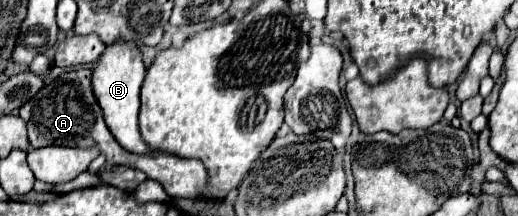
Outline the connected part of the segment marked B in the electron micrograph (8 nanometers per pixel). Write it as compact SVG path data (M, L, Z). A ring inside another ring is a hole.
M120 39L106 47L100 61L96 61L96 65L92 69L92 91L94 91L94 97L96 97L98 105L102 107L104 121L106 121L108 129L112 131L112 135L118 139L118 143L126 151L132 151L132 153L138 153L138 155L144 155L144 153L152 151L142 141L140 129L138 129L140 87L142 87L142 81L144 81L144 73L146 73L146 67L142 63L140 49L136 45L120 41Z

